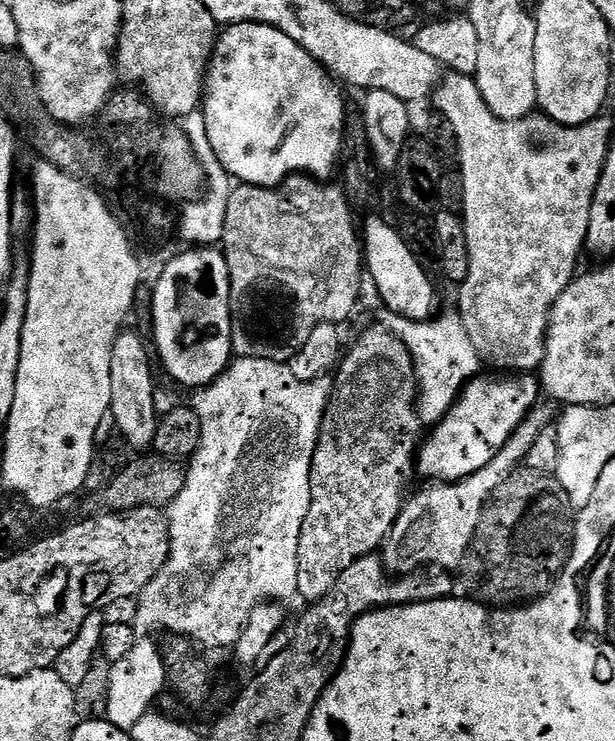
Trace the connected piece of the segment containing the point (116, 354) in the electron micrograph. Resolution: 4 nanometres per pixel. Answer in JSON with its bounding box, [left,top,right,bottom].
[110,331,158,450]

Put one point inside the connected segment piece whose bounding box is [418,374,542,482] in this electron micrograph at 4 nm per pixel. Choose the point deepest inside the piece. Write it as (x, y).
(487, 412)

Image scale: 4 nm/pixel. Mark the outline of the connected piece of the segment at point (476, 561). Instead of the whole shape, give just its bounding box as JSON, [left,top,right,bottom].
[458,466,576,606]

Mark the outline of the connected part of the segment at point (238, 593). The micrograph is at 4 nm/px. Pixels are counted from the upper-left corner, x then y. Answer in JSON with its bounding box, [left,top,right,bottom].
[134,357,330,648]

